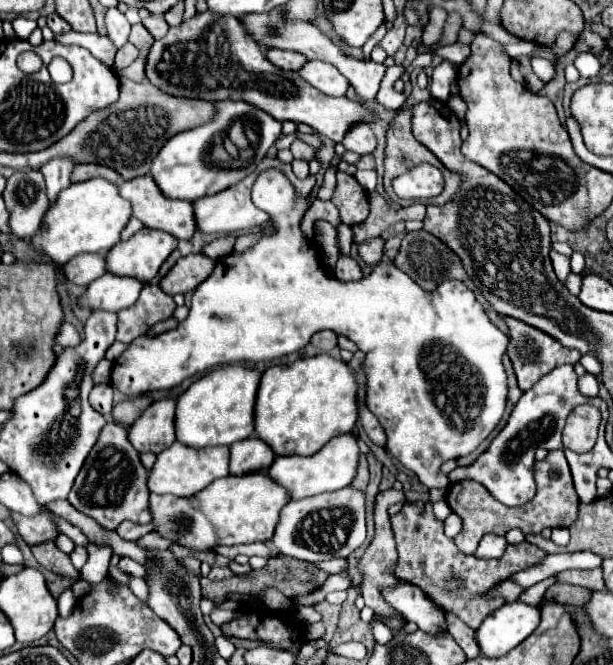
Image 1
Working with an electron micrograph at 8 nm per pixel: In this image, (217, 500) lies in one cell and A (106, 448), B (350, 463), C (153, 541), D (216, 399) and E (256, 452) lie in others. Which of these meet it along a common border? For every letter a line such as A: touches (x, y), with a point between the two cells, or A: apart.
A: touches (149, 508)
B: touches (278, 484)
C: touches (163, 537)
D: apart
E: touches (246, 474)

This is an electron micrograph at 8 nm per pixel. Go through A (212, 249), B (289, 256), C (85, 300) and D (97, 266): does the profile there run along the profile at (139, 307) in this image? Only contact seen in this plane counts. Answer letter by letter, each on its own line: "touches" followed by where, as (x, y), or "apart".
A: apart
B: touches (137, 337)
C: touches (134, 302)
D: apart

